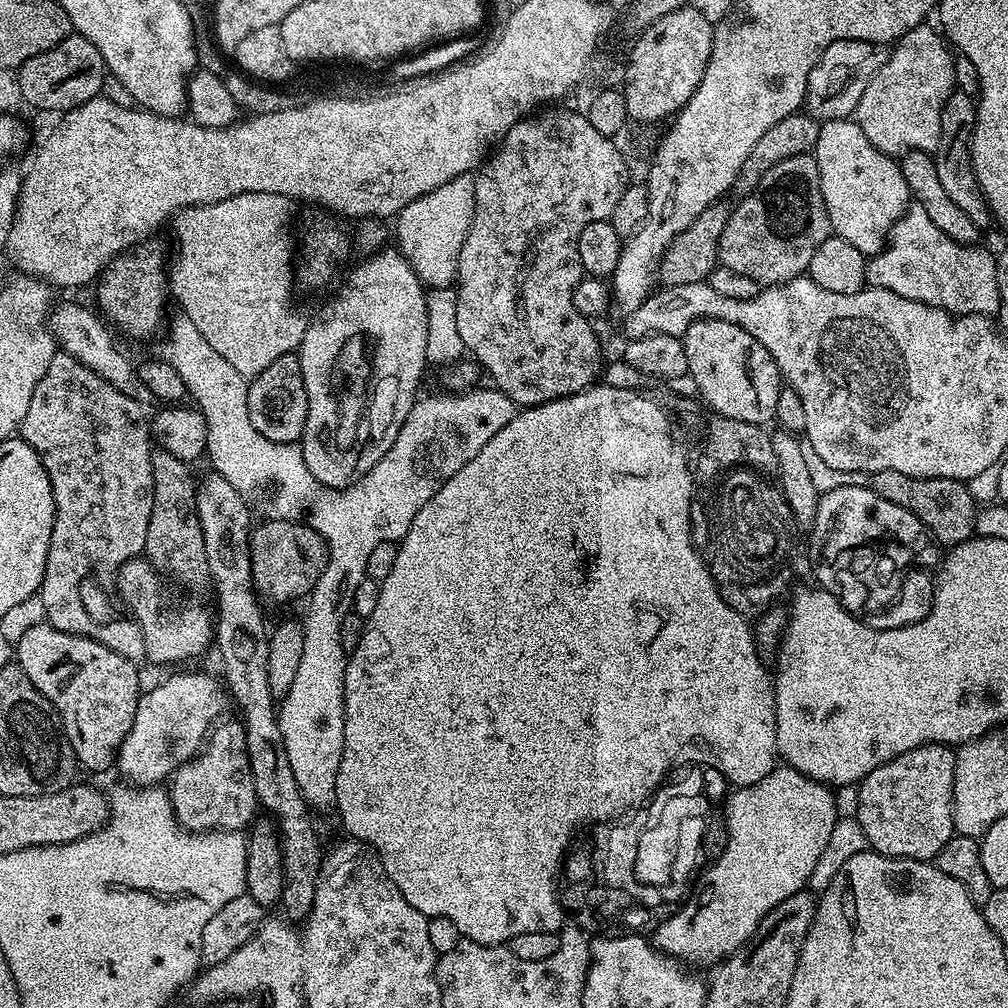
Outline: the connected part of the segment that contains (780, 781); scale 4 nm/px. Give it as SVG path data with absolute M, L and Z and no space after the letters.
M777 766L773 772L766 774L766 778L762 778L762 782L737 787L732 793L733 796L722 804L724 828L728 831L724 853L717 858L716 864L710 865L701 874L692 897L673 916L666 917L657 926L654 935L654 943L660 951L685 965L716 966L744 947L756 933L762 918L766 918L774 906L786 902L790 894L798 894L808 888L810 874L814 874L814 866L818 866L818 858L822 858L822 850L826 850L826 842L830 842L830 834L834 834L838 819L837 793L829 785L811 780L798 770Z

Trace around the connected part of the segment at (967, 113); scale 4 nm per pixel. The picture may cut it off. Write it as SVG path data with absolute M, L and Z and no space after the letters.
M953 91L943 106L939 144L932 156L936 162L938 179L941 180L946 194L950 194L950 202L956 203L966 214L970 214L973 222L984 230L990 224L990 213L972 169L971 137L975 121L975 99L960 91Z

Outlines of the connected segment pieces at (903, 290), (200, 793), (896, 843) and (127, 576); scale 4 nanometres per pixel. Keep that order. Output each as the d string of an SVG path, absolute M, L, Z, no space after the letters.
M912 202L889 232L882 251L868 260L867 283L928 307L941 308L952 316L992 318L1000 311L998 260L980 247L965 246L946 238L946 234L926 218L926 210Z
M239 719L227 720L217 723L203 749L170 777L176 822L190 832L238 832L247 829L258 816L244 726Z
M923 744L878 766L865 780L860 781L854 818L862 826L871 851L881 856L895 856L897 860L935 861L942 846L946 846L956 832L952 813L955 777L955 751L946 744Z
M143 555L130 558L116 572L116 591L142 626L147 659L156 664L180 664L210 648L214 640L214 616L200 604L175 604L167 587L165 577Z

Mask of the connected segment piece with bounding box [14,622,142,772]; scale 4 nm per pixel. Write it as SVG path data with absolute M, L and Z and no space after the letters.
M47 622L32 624L14 644L14 660L20 669L34 682L38 691L56 707L60 721L64 723L64 733L76 752L76 759L92 772L100 772L117 763L118 753L126 734L132 729L134 714L142 695L140 672L135 663L127 660L122 654L102 646L85 636L63 632Z

